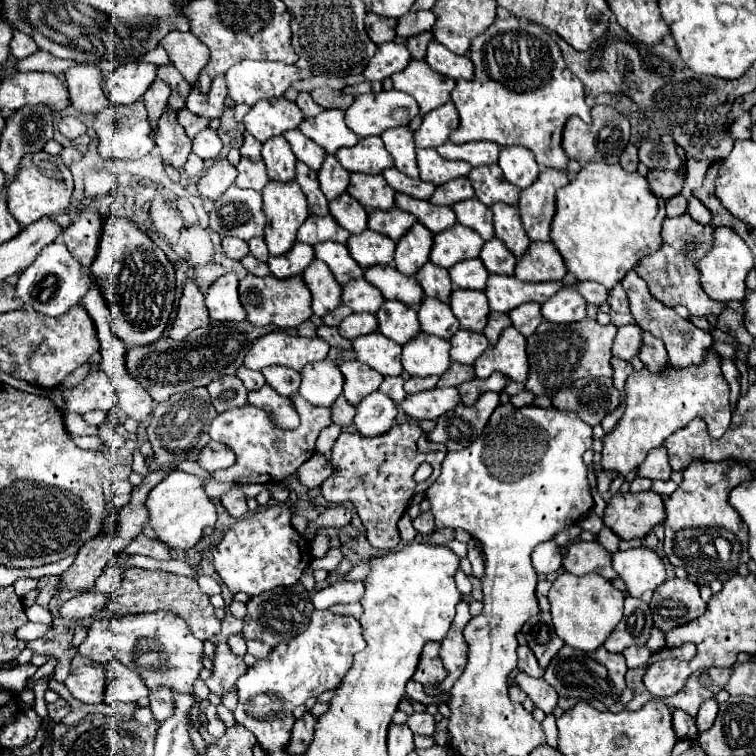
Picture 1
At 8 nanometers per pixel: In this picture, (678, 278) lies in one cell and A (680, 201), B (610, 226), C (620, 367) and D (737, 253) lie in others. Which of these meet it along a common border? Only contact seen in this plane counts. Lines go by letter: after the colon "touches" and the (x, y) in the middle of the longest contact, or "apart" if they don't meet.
A: touches (677, 215)
B: touches (659, 245)
C: apart
D: touches (699, 273)

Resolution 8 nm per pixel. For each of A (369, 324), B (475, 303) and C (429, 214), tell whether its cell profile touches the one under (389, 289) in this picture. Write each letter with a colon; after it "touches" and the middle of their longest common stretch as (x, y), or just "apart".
A: apart
B: apart
C: apart

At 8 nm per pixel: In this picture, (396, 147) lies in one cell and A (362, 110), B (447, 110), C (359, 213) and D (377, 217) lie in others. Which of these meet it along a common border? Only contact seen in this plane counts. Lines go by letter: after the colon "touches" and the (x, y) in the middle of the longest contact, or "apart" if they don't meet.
A: touches (393, 127)
B: touches (414, 140)
C: apart
D: apart

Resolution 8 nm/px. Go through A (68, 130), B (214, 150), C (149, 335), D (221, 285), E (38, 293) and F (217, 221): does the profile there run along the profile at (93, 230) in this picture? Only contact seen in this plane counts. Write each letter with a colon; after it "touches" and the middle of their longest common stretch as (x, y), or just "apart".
A: apart
B: apart
C: touches (99, 243)
D: apart
E: touches (73, 255)
F: apart

